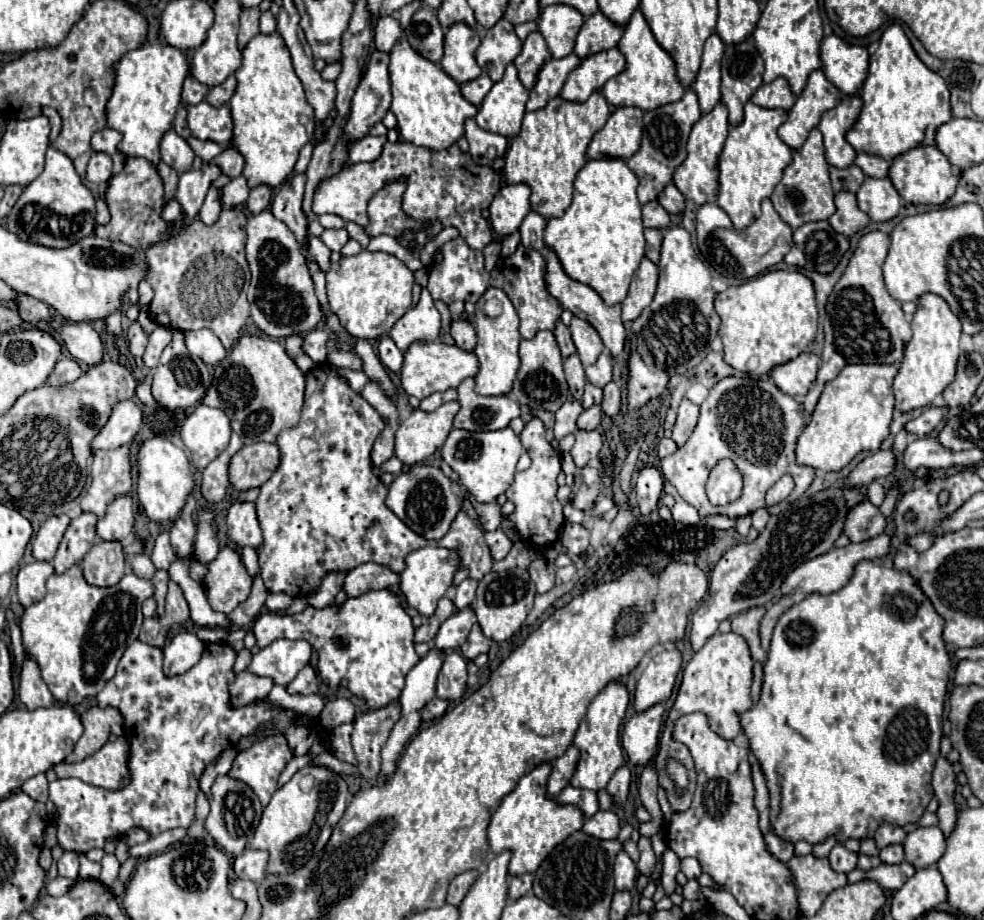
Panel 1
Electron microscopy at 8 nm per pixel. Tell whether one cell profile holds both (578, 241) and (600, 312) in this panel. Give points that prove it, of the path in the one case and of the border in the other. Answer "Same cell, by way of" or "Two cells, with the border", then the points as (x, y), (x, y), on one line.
Two cells, with the border (548, 251), (556, 254), (564, 271), (572, 279), (592, 287), (606, 305), (614, 306), (621, 304)

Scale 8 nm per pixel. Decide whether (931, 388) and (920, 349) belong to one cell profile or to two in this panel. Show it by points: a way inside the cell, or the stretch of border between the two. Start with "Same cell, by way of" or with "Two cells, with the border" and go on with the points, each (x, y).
Same cell, by way of (922, 364)

